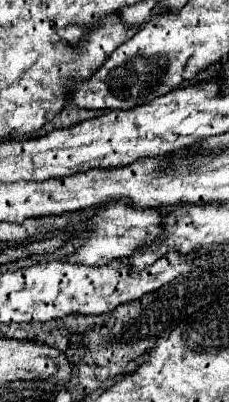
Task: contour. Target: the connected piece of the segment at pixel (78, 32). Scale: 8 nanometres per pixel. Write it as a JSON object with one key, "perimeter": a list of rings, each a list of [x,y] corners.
{"perimeter":[[[66,26],[66,28],[62,28],[62,38],[64,38],[68,44],[76,46],[76,42],[82,38],[84,32],[86,32],[86,28],[80,28],[80,26]]]}

